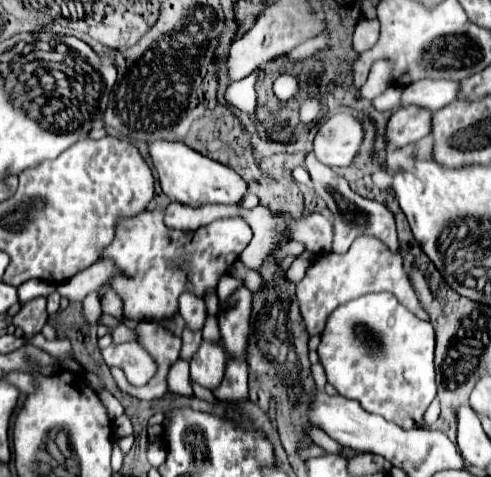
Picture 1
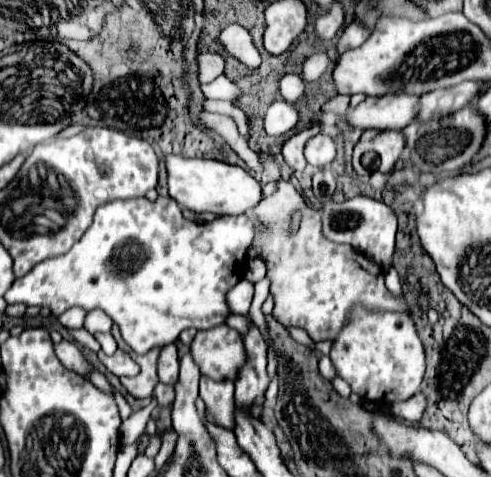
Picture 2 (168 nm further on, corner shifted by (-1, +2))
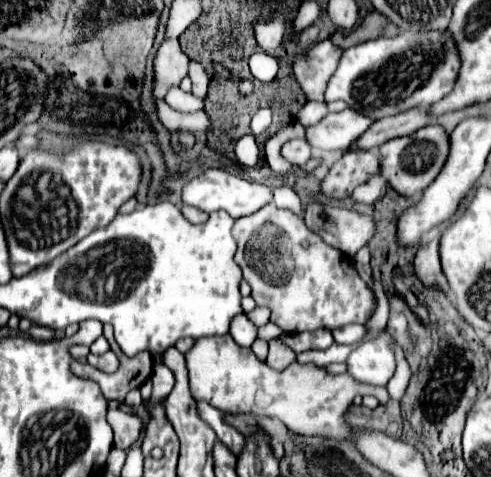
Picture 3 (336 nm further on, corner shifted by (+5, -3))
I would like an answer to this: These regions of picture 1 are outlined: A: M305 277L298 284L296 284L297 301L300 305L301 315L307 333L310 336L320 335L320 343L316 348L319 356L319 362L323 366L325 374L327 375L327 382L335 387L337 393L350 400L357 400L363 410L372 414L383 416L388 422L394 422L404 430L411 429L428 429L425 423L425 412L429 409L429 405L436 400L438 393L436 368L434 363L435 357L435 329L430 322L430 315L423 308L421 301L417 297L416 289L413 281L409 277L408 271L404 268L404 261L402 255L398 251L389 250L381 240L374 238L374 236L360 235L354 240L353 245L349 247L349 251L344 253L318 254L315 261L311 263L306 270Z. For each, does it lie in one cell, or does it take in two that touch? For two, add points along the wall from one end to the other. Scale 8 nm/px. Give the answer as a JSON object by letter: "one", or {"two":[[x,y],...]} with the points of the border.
{"A":{"two":[[429,321],[421,319],[392,293],[378,291],[341,303],[326,318],[321,334]]}}

